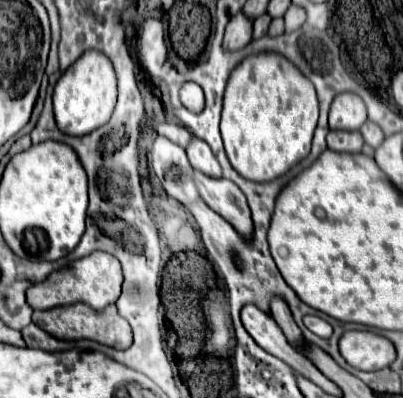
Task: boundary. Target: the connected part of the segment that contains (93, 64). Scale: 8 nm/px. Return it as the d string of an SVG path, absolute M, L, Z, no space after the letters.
M87 51L79 61L75 61L57 81L53 93L53 113L57 127L67 135L87 135L103 127L117 101L117 81L111 61L99 51Z

